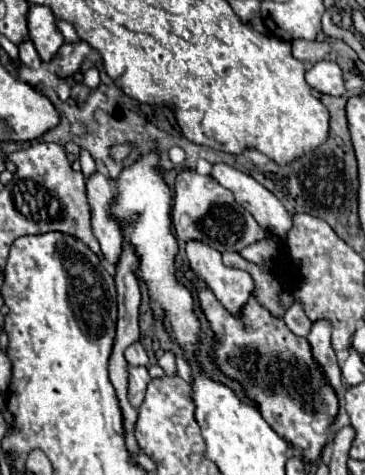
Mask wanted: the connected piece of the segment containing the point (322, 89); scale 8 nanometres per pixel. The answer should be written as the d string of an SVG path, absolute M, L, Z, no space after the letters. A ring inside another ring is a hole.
M319 61L319 63L311 65L305 73L305 79L319 93L327 93L327 95L343 95L345 93L341 69L335 61Z

